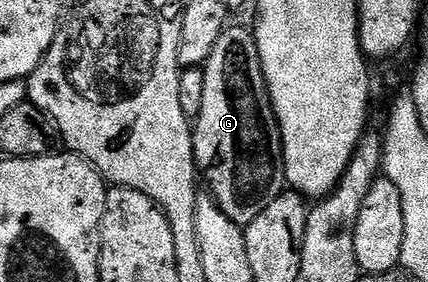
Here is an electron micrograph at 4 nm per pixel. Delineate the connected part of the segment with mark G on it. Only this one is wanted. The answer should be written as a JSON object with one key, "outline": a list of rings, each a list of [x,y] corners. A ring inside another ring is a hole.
{"outline":[[[226,27],[203,65],[201,109],[192,125],[193,159],[204,183],[209,183],[208,193],[242,226],[268,206],[272,184],[277,190],[286,187],[281,131],[267,107],[268,98],[256,35],[250,29]]]}

